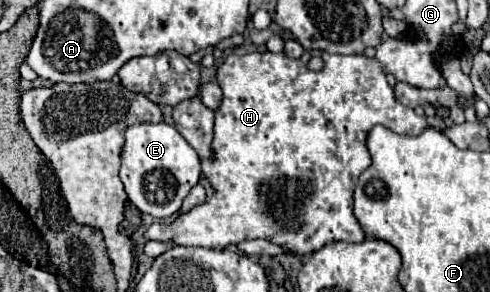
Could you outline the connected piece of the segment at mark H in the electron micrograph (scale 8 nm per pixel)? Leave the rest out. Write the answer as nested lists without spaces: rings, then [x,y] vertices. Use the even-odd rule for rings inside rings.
[[[308,51],[300,59],[290,59],[284,53],[246,53],[246,55],[228,55],[216,69],[216,81],[224,93],[222,103],[214,111],[214,139],[212,139],[212,159],[202,159],[202,175],[210,181],[214,189],[214,197],[208,199],[206,203],[194,207],[190,213],[184,217],[174,219],[168,225],[154,223],[146,229],[146,237],[154,241],[174,241],[176,245],[186,245],[186,247],[212,247],[212,249],[222,249],[226,245],[236,245],[246,239],[266,239],[274,245],[284,245],[288,249],[286,255],[310,255],[316,249],[320,249],[326,241],[348,241],[348,243],[362,243],[364,241],[364,231],[360,229],[354,213],[352,213],[352,193],[356,187],[356,181],[364,169],[370,167],[370,155],[366,149],[366,135],[374,125],[384,125],[392,129],[398,135],[420,135],[428,123],[426,117],[418,117],[412,107],[402,105],[396,97],[392,87],[386,81],[386,75],[380,67],[380,63],[374,57],[366,55],[332,55],[326,51]],[[312,55],[320,55],[324,59],[324,69],[322,71],[310,71],[308,59]]]

